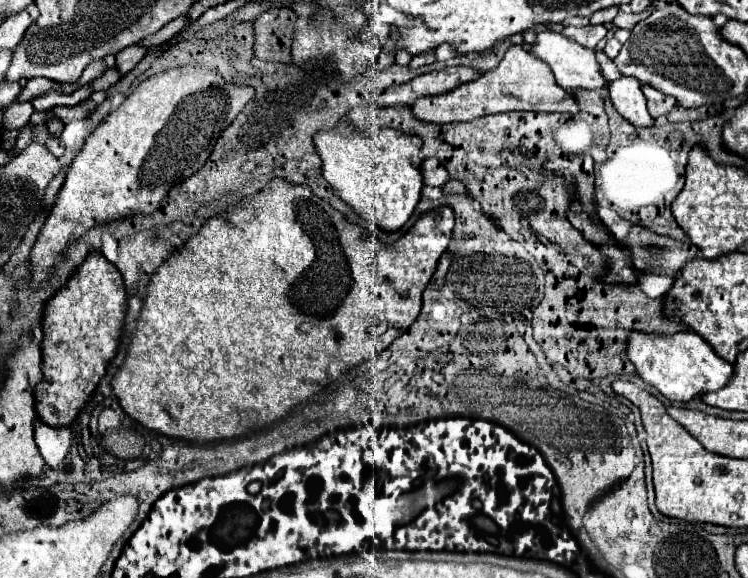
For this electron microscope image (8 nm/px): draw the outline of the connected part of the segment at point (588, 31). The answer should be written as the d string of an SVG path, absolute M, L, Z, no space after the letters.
M587 24L587 26L581 26L581 28L567 26L563 30L563 34L573 38L573 40L577 40L579 44L583 44L587 48L595 48L599 44L599 40L605 38L607 30L605 30L605 26L591 26L591 24Z

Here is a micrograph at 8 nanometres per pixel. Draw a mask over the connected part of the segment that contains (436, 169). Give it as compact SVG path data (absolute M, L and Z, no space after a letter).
M435 158L423 160L419 170L421 170L421 176L423 176L423 184L427 184L427 186L443 186L449 180L447 170Z

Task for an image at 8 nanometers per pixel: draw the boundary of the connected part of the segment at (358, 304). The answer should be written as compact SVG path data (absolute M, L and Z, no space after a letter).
M273 178L261 192L241 198L241 202L227 208L225 214L207 218L197 234L193 234L177 252L167 256L159 264L151 278L151 284L147 286L143 306L127 348L127 356L111 380L111 390L119 398L121 408L145 428L191 442L229 440L255 430L255 424L257 428L261 428L273 420L279 421L291 408L306 402L323 386L337 380L345 370L353 368L363 360L375 358L415 322L421 312L421 294L429 284L437 262L453 236L453 226L455 214L449 206L443 204L437 210L421 214L413 228L397 242L381 244L379 240L369 236L367 228L349 222L339 210L331 208L325 200L321 200L309 186L291 184L285 178Z

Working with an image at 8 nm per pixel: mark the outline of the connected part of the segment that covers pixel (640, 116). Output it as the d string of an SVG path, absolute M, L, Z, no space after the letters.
M621 76L619 80L609 82L609 98L615 106L615 110L631 120L635 126L651 126L655 120L649 116L645 106L645 96L641 92L641 82L631 76Z

